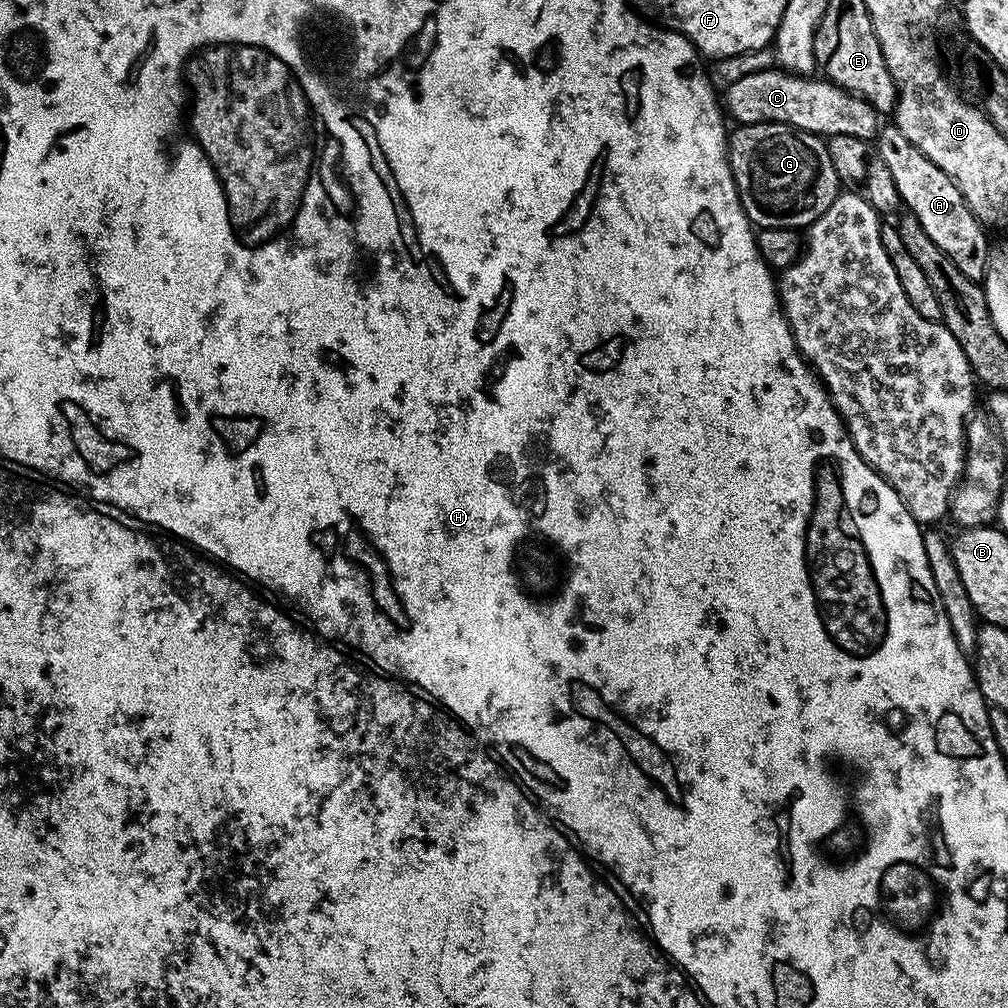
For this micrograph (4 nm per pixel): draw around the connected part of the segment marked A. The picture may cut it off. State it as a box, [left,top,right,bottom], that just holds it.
[874,126,989,281]

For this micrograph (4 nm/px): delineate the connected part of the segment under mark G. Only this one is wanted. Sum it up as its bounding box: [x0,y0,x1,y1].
[728,122,842,230]

